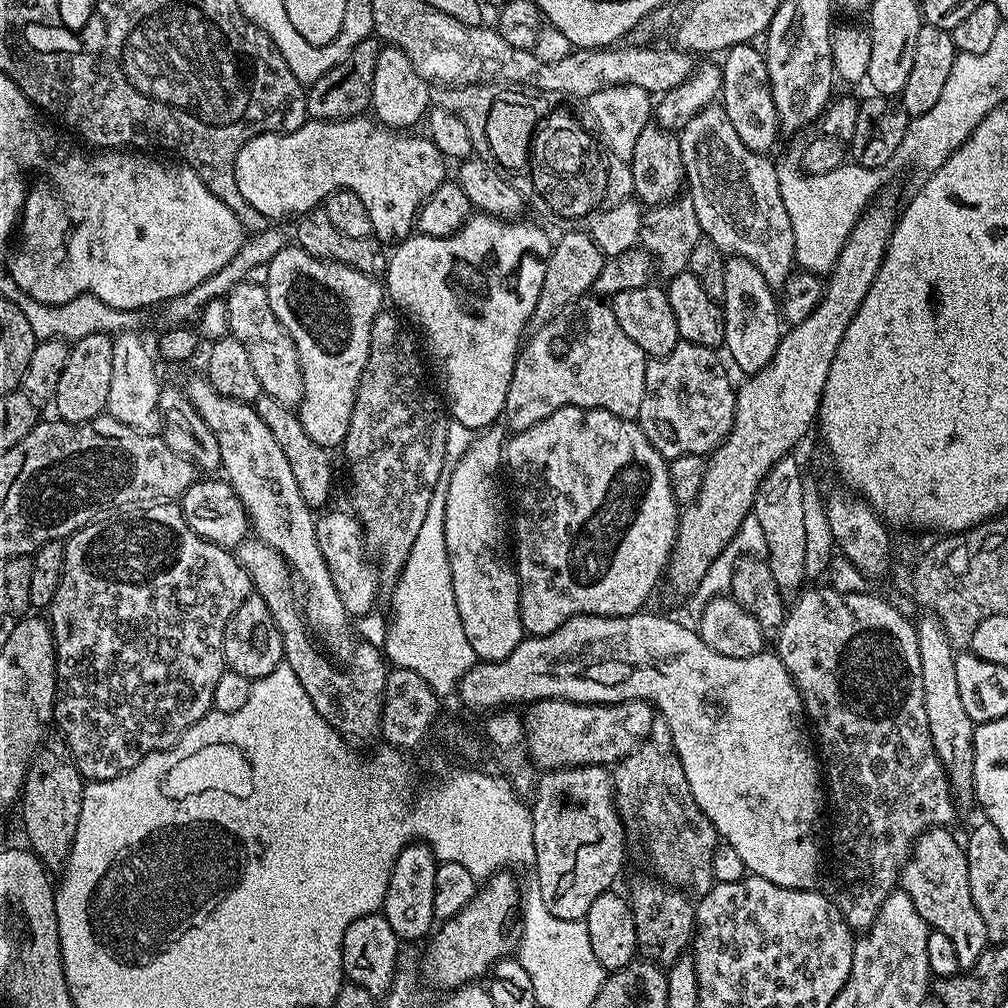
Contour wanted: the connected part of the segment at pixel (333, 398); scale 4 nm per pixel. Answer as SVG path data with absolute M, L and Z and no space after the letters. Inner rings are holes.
M295 246L280 249L267 266L270 310L274 310L278 322L298 346L304 383L304 397L298 406L302 430L318 446L339 449L350 430L358 382L370 354L370 330L374 318L385 307L386 289L377 277L314 258Z

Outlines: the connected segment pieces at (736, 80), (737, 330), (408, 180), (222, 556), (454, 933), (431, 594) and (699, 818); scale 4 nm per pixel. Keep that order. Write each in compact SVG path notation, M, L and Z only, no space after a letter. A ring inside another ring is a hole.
M739 44L723 53L720 64L722 86L719 103L726 110L738 138L755 152L771 153L776 139L782 136L778 110L774 106L774 94L770 90L770 70L764 61L764 55L758 54L750 44Z
M740 256L726 259L726 294L722 301L724 309L724 342L728 348L727 359L737 364L744 374L760 372L774 358L782 335L782 317L778 311L778 296L762 278L762 270Z
M367 115L355 116L349 120L314 120L302 125L293 132L267 132L258 138L250 138L234 166L234 178L238 178L238 190L242 198L258 210L269 222L284 220L287 216L299 218L313 208L319 208L337 188L349 188L362 198L366 210L370 210L372 236L381 242L399 242L413 235L416 227L416 215L420 207L442 186L446 179L444 164L446 158L434 146L427 135L401 134L386 128L383 124Z
M157 502L147 506L140 506L131 514L112 514L107 518L101 518L85 528L79 528L77 532L72 533L63 541L64 546L64 569L62 570L62 578L58 582L58 590L54 594L50 607L47 609L46 616L52 626L52 635L56 638L56 707L54 709L54 724L60 727L59 735L62 737L64 745L70 750L70 754L74 758L74 762L78 766L80 775L88 782L99 782L109 780L110 778L118 778L128 768L133 768L138 762L142 762L142 758L146 758L146 754L151 752L161 752L167 748L172 748L180 741L180 736L190 726L194 726L194 722L198 722L208 712L213 711L212 699L214 698L214 686L218 686L218 678L222 678L222 674L226 671L224 662L224 635L226 634L226 622L234 614L234 610L238 610L238 606L242 606L242 602L246 602L248 596L253 595L252 579L246 574L246 570L236 560L235 555L229 549L216 545L206 538L202 538L193 528L189 526L184 517L184 511L176 502Z
M505 870L498 872L494 876L489 876L483 881L482 887L477 891L476 897L454 918L443 921L431 933L427 941L428 950L422 960L419 961L418 968L422 973L423 979L429 985L433 984L436 990L451 990L461 988L464 984L475 984L483 981L489 975L493 964L505 959L508 952L517 947L518 944L518 909L522 904L522 888L516 885L516 880L511 871Z
M437 496L430 502L425 521L422 522L418 535L414 537L414 546L410 549L410 558L406 558L406 566L396 579L392 592L392 621L388 624L388 637L382 643L382 651L389 665L414 670L414 674L426 678L426 686L434 690L436 695L447 698L460 687L460 680L477 664L474 646L470 646L470 638L466 638L466 630L462 630L462 618L458 618L458 602L454 602L454 582L450 574L450 558L446 554L445 534L445 502Z
M645 742L611 769L616 811L629 829L644 839L648 860L657 877L685 894L699 898L713 886L712 867L718 843L716 827L694 802L686 770L675 752Z

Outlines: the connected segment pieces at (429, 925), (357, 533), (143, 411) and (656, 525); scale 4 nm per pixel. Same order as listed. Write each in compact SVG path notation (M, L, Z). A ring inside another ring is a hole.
M423 842L405 844L404 849L394 862L390 882L383 892L382 914L386 918L386 922L390 922L390 930L394 930L394 934L402 942L420 939L423 941L433 931L434 925L437 923L434 914L434 874L437 863L432 847Z
M348 510L327 512L316 521L318 550L322 550L322 558L326 558L326 566L330 570L334 590L338 590L338 598L342 598L349 616L359 618L375 606L376 595L382 591L380 577L364 547L364 532L360 529L360 521Z
M139 331L134 332L121 332L112 341L112 349L114 350L114 370L110 373L110 398L108 399L108 406L106 409L107 415L113 416L118 422L122 422L126 426L130 426L134 430L138 430L142 434L150 434L151 436L157 435L161 431L162 425L160 422L160 409L158 408L158 398L160 397L162 391L162 383L160 384L160 376L156 373L157 361L154 359L152 361L152 356L148 353L148 348L144 345L144 340L140 337L141 333Z
M563 408L554 410L550 418L542 418L542 422L534 422L526 430L509 435L504 446L506 472L512 475L512 484L516 487L516 504L514 500L514 563L520 579L520 617L525 633L529 636L545 636L558 626L562 626L575 616L629 616L641 611L644 604L652 596L656 583L661 583L668 567L668 559L672 556L672 548L676 545L676 531L680 521L681 509L674 498L674 490L670 486L668 473L669 461L664 459L654 446L650 446L650 438L641 430L636 420L618 418L618 414L610 414L610 410L601 408Z

